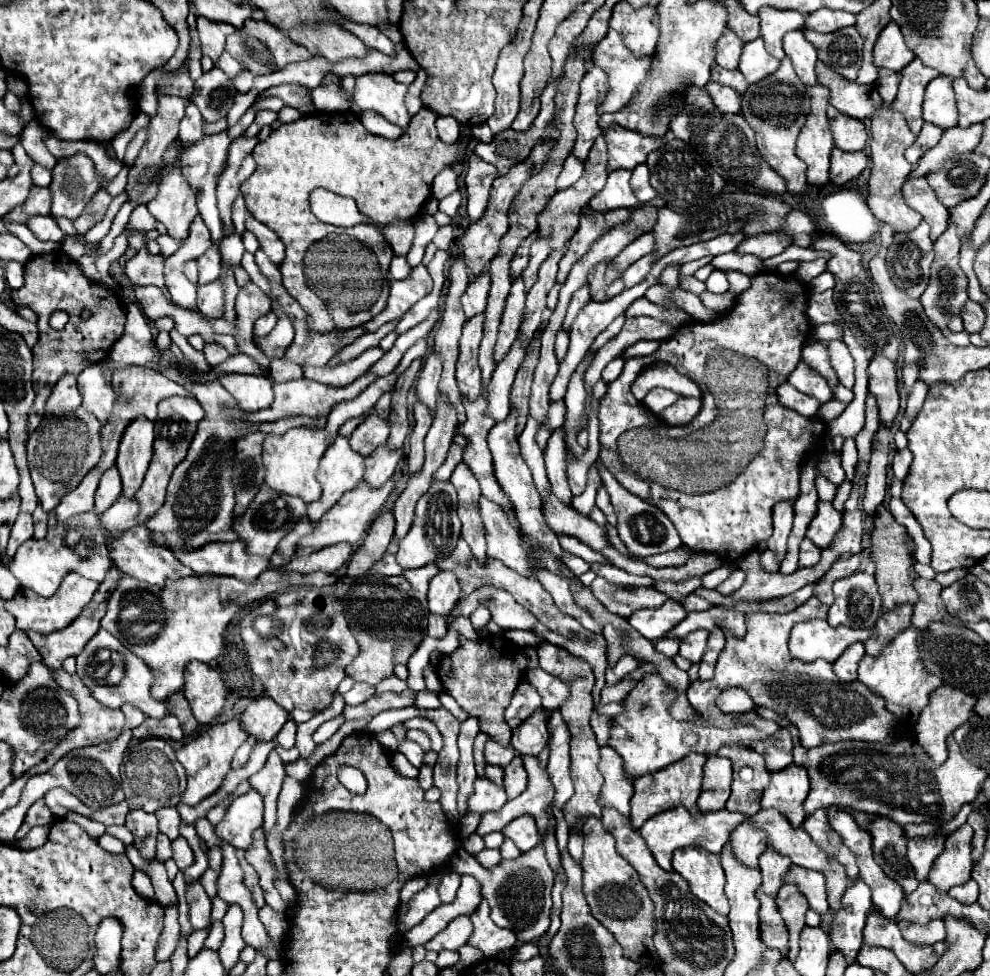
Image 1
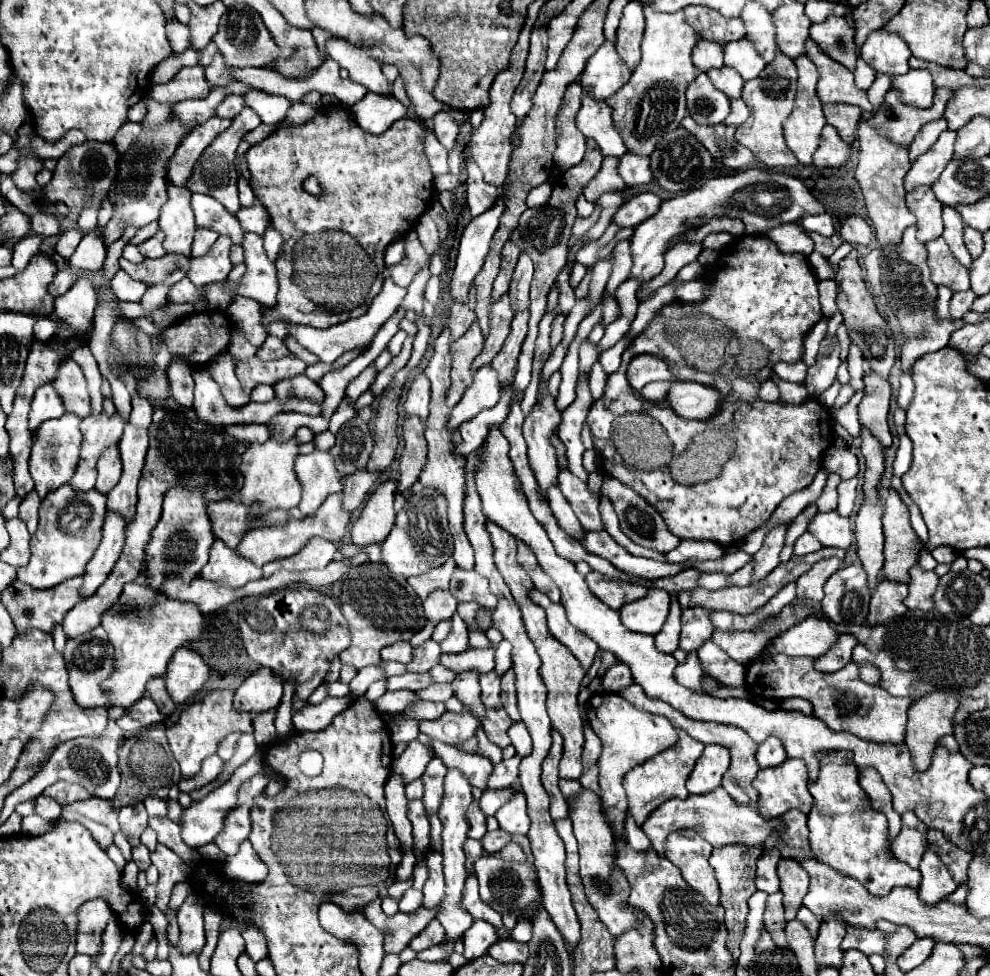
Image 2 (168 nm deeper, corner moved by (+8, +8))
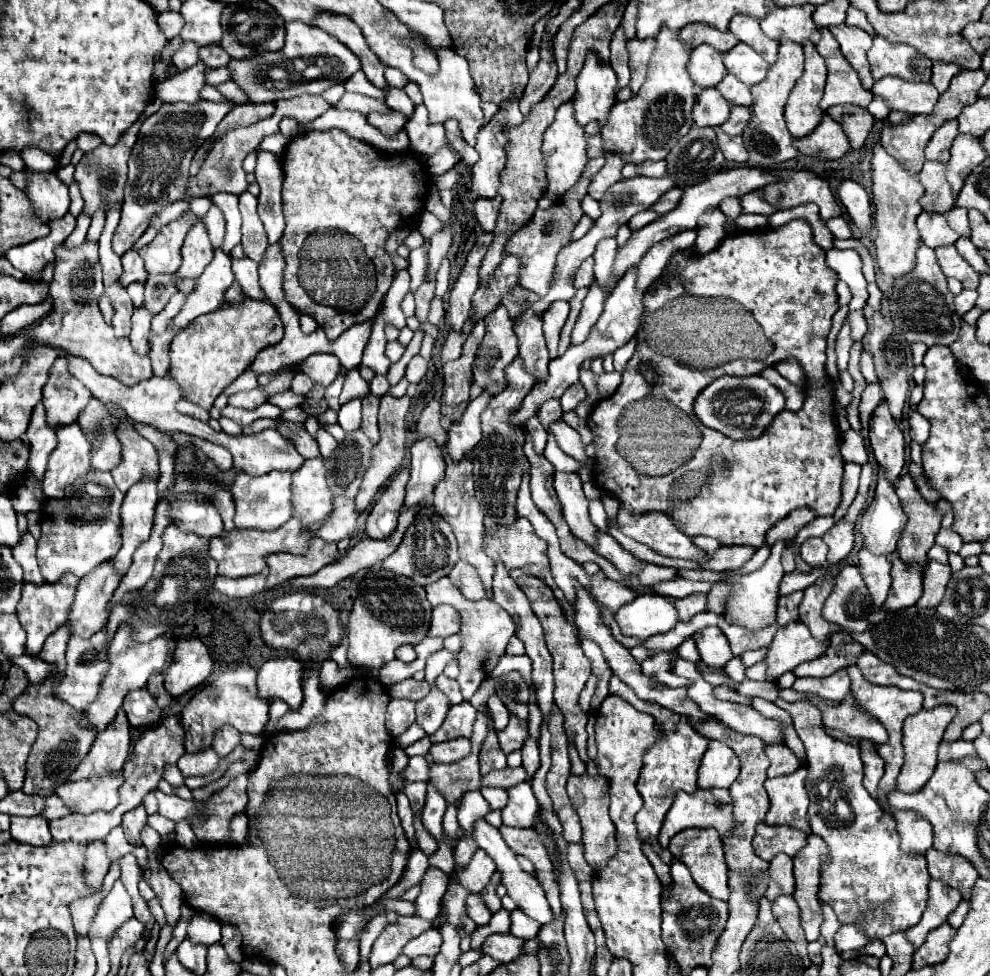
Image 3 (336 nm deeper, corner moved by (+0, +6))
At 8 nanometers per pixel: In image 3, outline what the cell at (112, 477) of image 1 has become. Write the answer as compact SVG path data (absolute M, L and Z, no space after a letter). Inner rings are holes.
M127 422L119 424L117 438L123 446L123 460L117 468L111 470L117 488L127 492L133 484L141 482L145 474L159 480L159 456L151 442L137 434L135 428Z

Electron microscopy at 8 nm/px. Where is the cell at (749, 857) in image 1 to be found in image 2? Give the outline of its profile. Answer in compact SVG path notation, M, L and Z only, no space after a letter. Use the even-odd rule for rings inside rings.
M725 844L721 848L713 848L711 852L711 866L715 870L715 876L721 886L721 906L725 908L725 924L729 930L727 948L733 954L733 960L739 958L739 942L743 938L745 930L745 916L747 916L747 900L757 890L755 888L755 860L761 856L763 848L753 848L745 844Z

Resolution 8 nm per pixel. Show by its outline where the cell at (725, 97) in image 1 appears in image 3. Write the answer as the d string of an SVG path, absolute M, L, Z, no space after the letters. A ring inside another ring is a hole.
M705 88L695 96L693 106L693 120L697 126L719 126L729 118L731 104L715 90Z

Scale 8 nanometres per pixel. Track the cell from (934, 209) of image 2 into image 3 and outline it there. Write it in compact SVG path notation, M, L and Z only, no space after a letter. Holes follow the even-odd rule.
M921 212L917 218L917 226L921 232L921 240L929 248L941 248L941 246L951 246L957 242L959 234L949 228L947 220L943 214L931 214L931 212Z

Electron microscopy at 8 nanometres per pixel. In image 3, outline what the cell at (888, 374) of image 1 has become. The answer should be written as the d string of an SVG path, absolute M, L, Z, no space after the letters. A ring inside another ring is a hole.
M885 402L877 406L869 422L869 438L885 478L893 484L905 466L905 440L899 424L889 414Z

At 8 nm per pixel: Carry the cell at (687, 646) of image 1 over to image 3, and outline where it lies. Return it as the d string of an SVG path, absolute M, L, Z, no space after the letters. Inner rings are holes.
M705 628L705 630L697 632L697 636L693 636L693 640L699 648L701 660L707 666L723 668L733 658L729 642L727 642L725 634L719 628Z

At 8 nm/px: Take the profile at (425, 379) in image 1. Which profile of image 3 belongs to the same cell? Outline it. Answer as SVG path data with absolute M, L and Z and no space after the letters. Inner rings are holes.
M437 400L429 402L419 418L417 424L417 438L433 438L437 442L437 446L443 446L447 442L447 430L441 424L441 412L439 412L441 404Z

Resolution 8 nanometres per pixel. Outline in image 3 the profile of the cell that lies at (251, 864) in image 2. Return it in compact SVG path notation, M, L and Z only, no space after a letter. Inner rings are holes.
M235 814L229 824L229 836L233 844L245 844L247 842L247 816Z

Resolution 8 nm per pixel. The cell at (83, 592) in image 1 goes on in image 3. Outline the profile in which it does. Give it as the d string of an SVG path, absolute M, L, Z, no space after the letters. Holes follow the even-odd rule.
M67 572L53 584L41 584L41 586L23 584L23 596L21 596L19 604L17 604L17 616L19 616L21 626L27 632L27 654L29 656L37 656L41 652L41 648L43 648L45 638L49 634L53 634L61 624L67 622L67 612L69 612L69 608L73 604L77 582L79 582L79 578L75 578L73 574Z

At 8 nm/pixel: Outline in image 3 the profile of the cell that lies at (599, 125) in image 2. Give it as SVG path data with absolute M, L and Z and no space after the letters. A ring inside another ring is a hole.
M587 52L585 64L577 74L577 90L573 96L575 120L579 124L589 124L591 120L605 124L613 106L615 84L615 70L595 52Z

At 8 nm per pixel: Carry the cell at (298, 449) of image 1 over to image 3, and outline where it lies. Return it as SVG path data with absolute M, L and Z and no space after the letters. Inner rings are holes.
M273 470L265 476L237 474L229 490L235 500L235 530L275 530L293 516L291 472Z

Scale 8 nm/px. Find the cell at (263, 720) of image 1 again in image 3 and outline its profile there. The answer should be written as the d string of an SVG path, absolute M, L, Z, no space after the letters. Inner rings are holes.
M281 656L281 658L269 658L261 668L257 676L259 694L265 698L281 698L285 700L293 710L301 706L303 702L303 662L293 656Z

